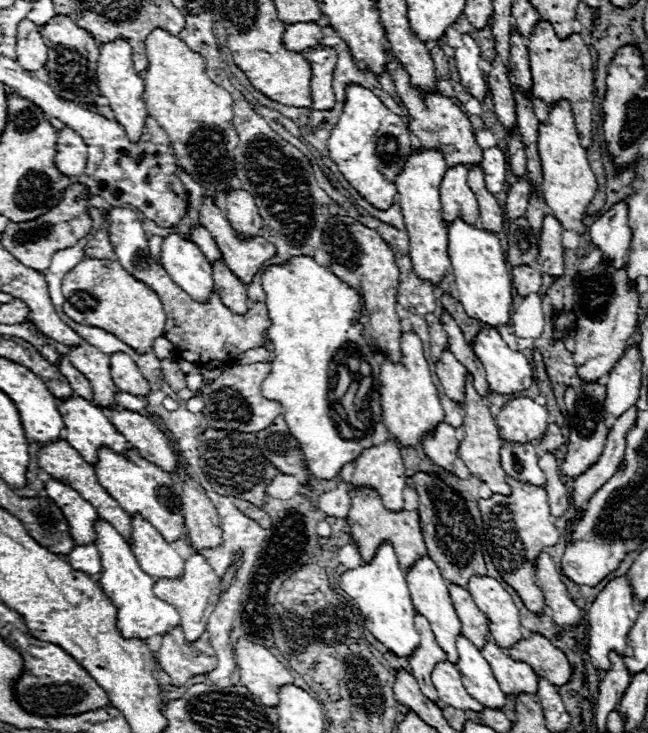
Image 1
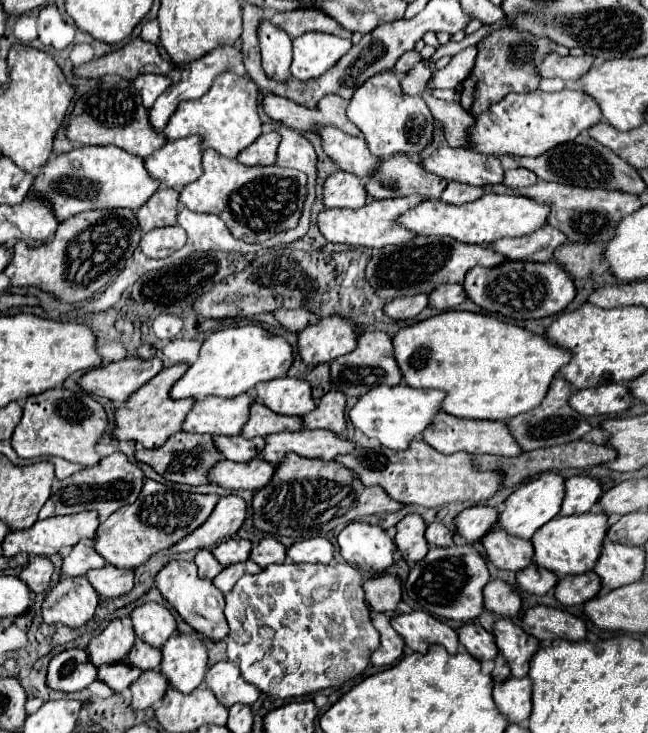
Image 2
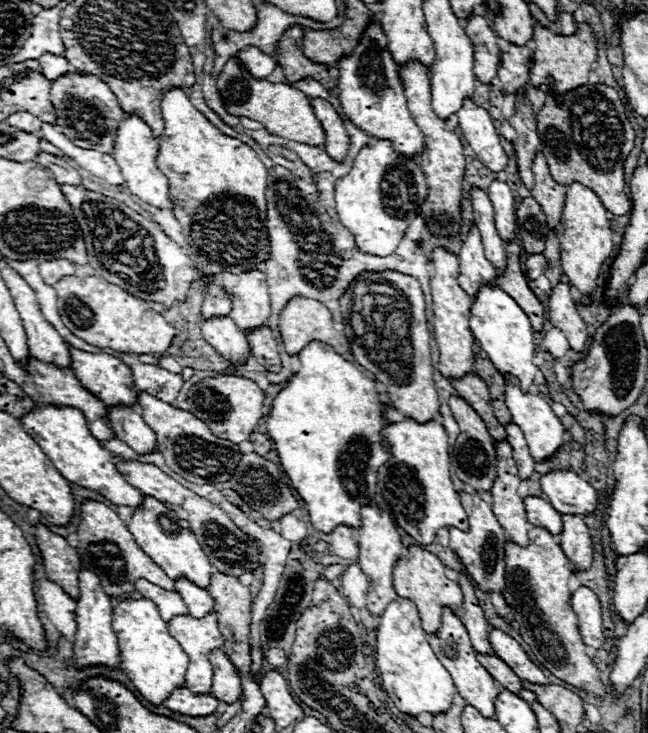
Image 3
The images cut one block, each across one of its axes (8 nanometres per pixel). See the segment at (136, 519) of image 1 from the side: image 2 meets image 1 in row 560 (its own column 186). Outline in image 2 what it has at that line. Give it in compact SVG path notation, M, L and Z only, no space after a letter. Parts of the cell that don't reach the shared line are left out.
M184 138L168 142L156 154L150 154L144 168L160 186L180 190L200 176L200 154L200 138Z

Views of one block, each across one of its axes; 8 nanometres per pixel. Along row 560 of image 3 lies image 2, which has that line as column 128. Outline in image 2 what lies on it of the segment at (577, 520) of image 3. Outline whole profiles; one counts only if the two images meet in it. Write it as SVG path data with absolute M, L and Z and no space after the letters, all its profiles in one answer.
M104 566L98 570L88 570L86 580L92 584L92 588L102 598L118 598L132 590L134 586L134 572L132 570L120 570L114 566Z

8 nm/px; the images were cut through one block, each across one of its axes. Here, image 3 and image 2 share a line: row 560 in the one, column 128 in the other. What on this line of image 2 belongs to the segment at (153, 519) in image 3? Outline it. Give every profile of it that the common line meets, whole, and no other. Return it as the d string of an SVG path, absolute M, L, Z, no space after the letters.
M82 146L50 158L46 168L40 168L34 176L30 194L46 200L56 220L64 222L66 218L88 210L138 210L156 190L158 182L148 178L142 158L132 158L132 154L124 154L124 150L116 150L114 146Z

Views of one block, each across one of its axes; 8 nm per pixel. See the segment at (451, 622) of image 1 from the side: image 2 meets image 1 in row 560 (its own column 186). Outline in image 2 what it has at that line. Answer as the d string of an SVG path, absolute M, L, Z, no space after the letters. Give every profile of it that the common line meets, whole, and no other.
M240 394L236 398L208 396L204 400L196 400L182 424L182 430L212 436L236 436L248 420L248 406L252 406L252 402L254 398L248 394Z

